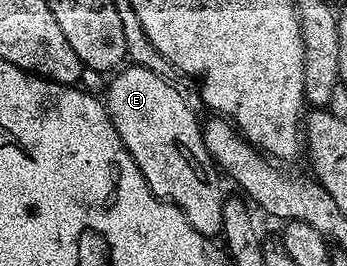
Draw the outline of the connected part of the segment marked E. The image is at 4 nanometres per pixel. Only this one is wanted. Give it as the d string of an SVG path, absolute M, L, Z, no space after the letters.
M126 65L114 77L104 95L106 111L151 193L157 199L175 203L184 217L188 217L188 225L192 225L196 233L221 236L224 217L223 180L202 140L200 119L194 116L193 109L173 87L173 82L152 73L152 69Z

